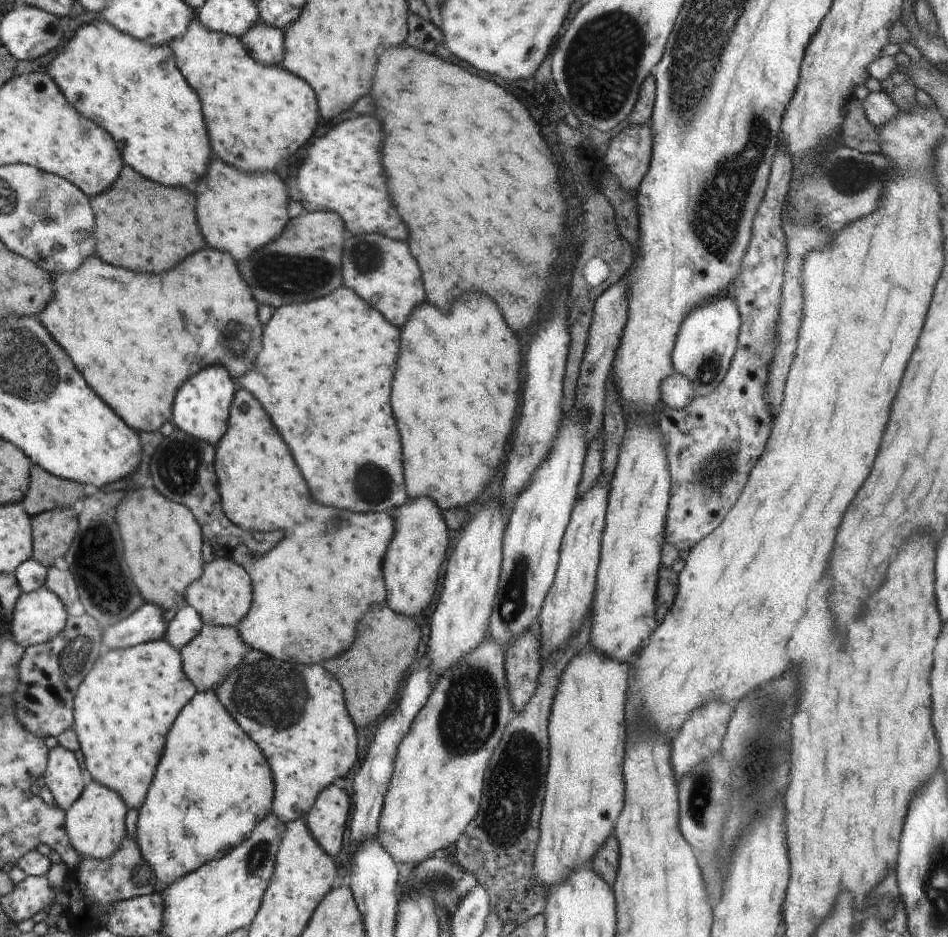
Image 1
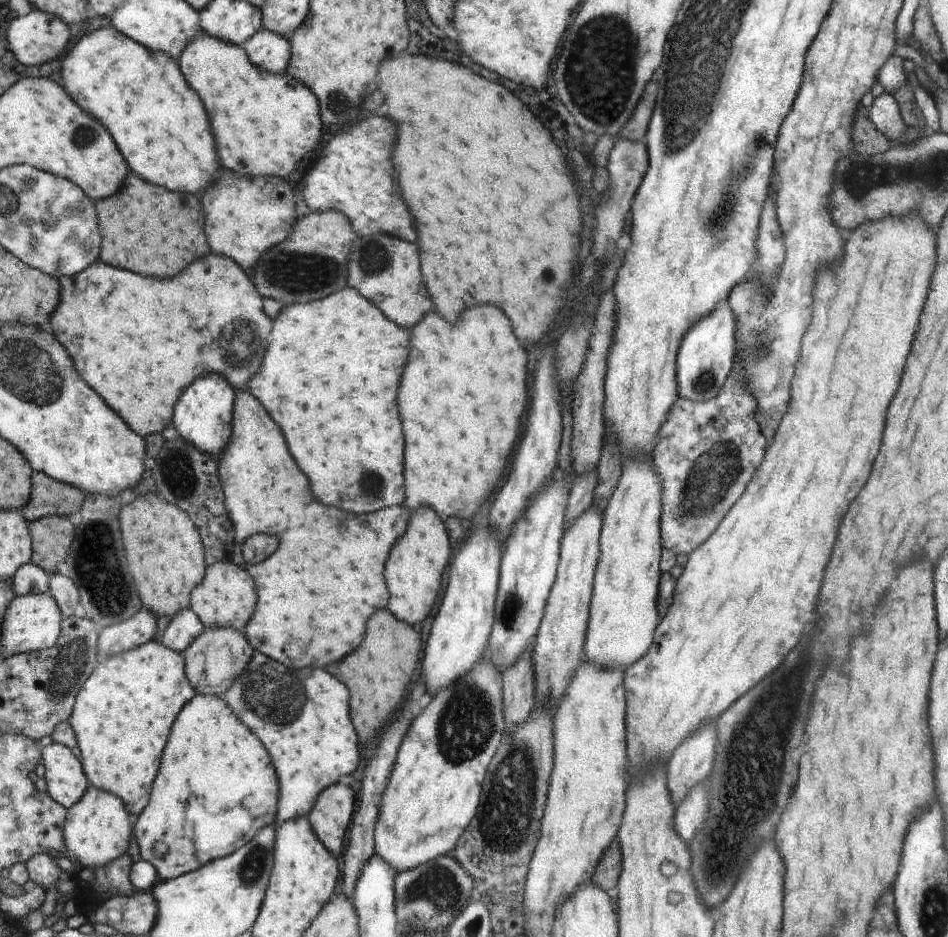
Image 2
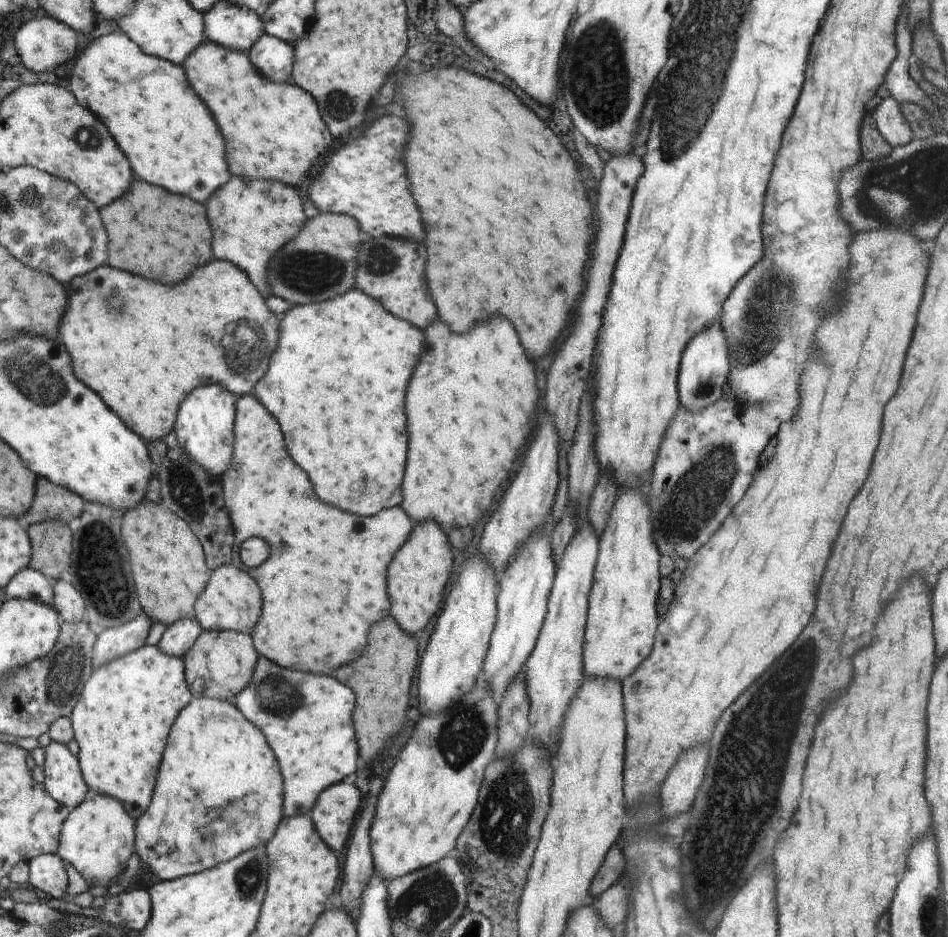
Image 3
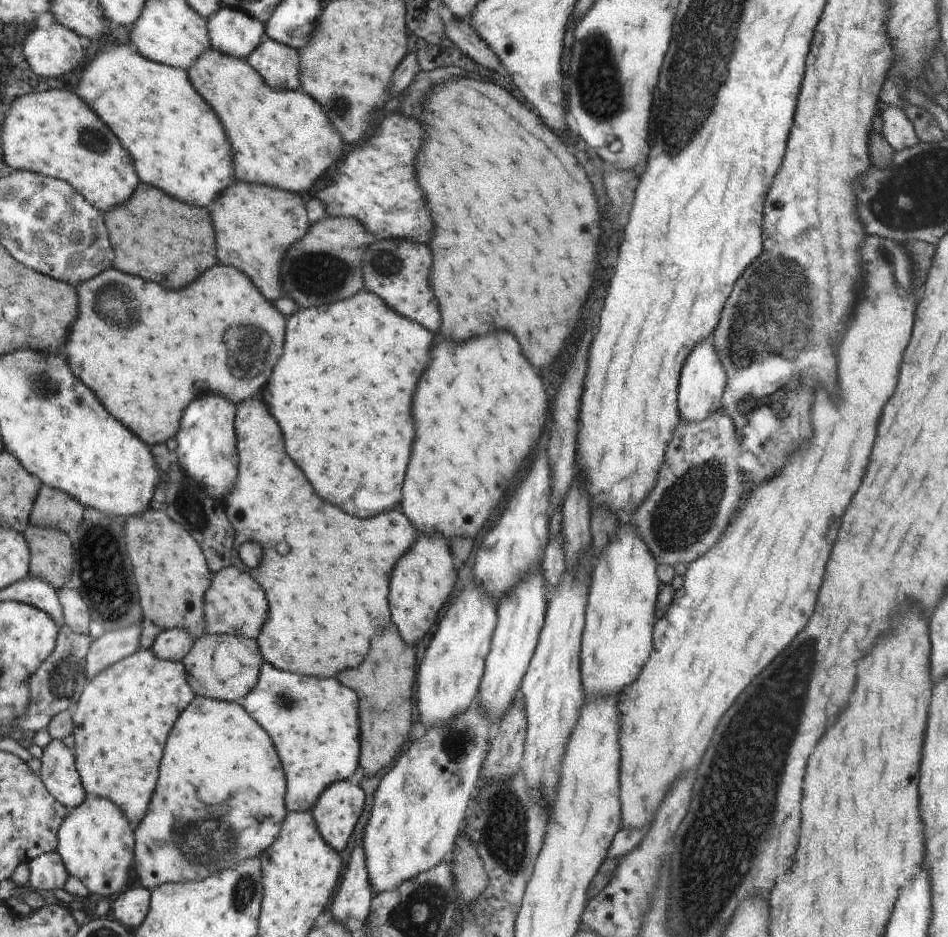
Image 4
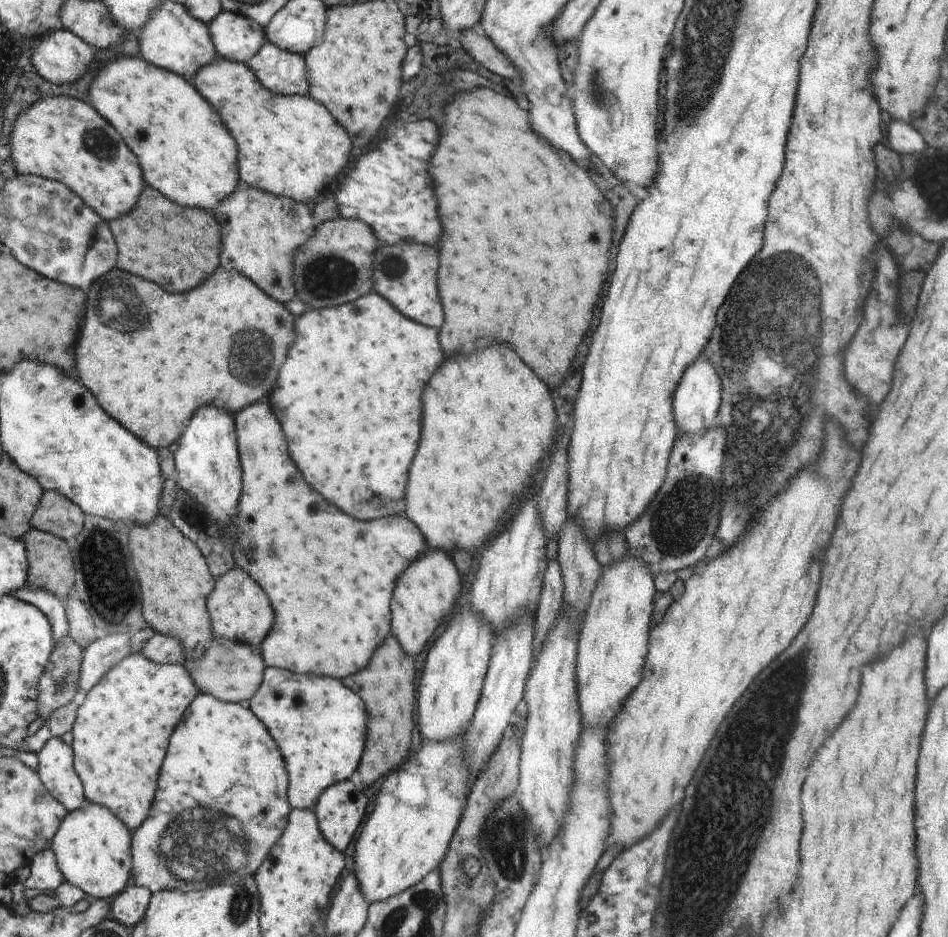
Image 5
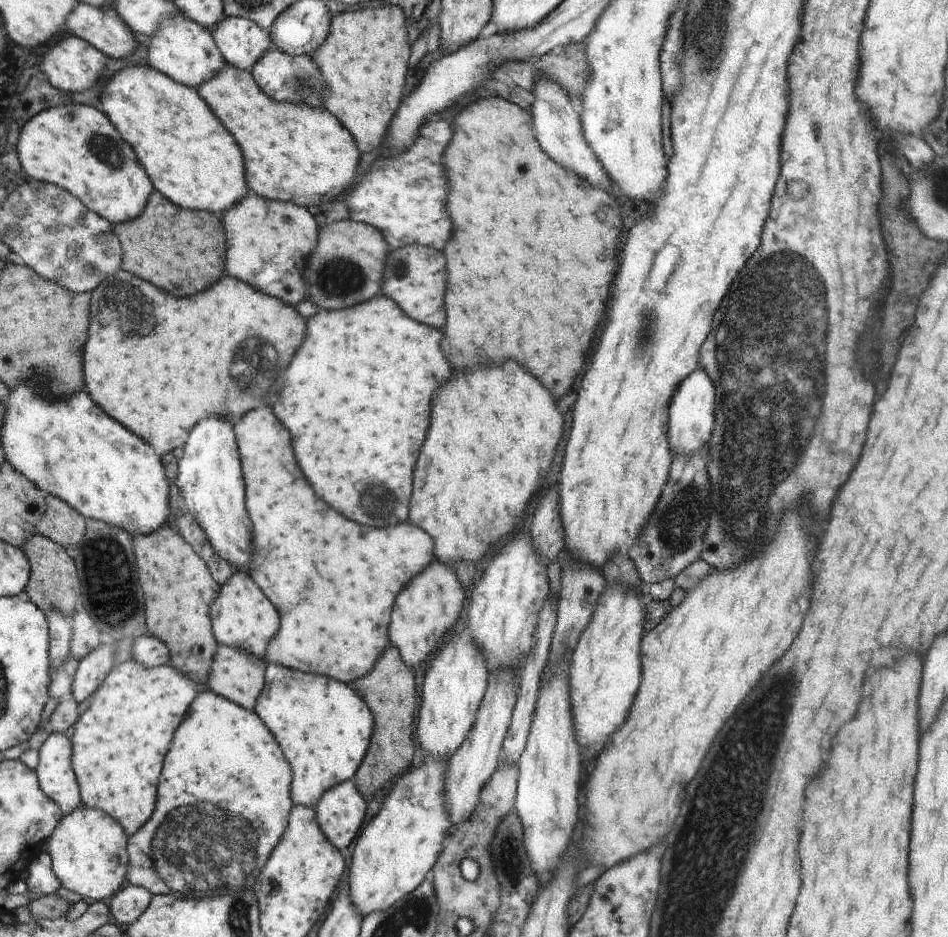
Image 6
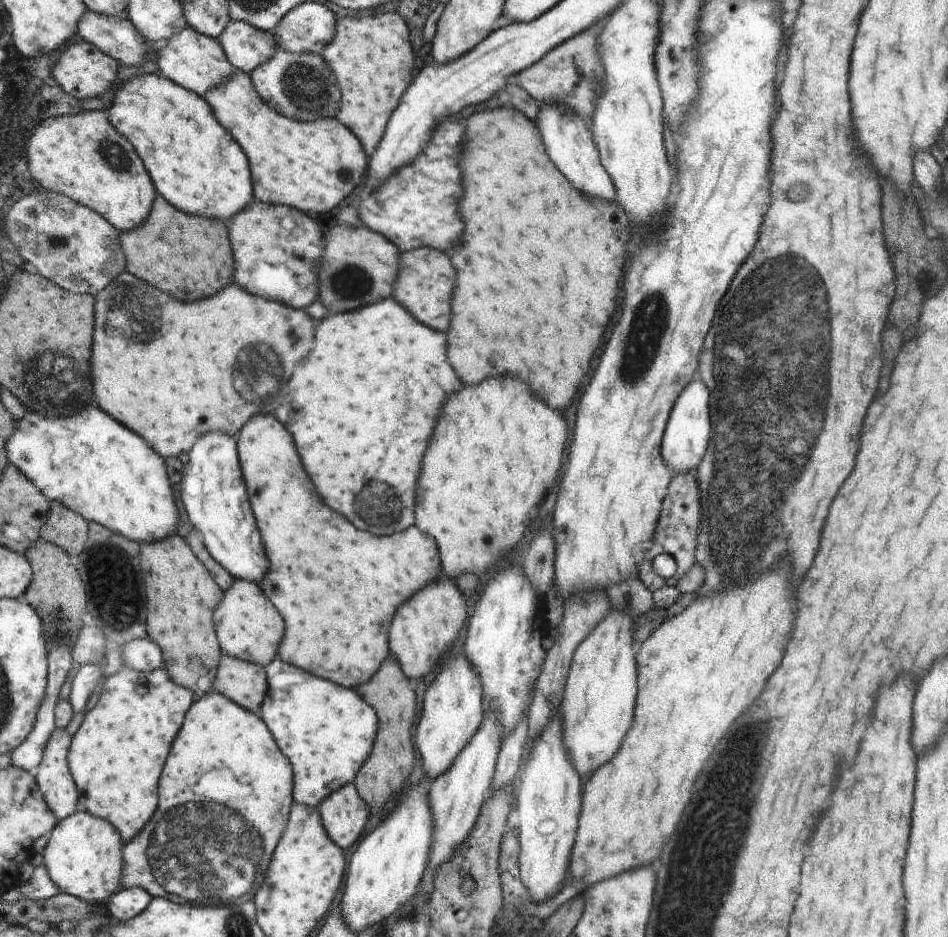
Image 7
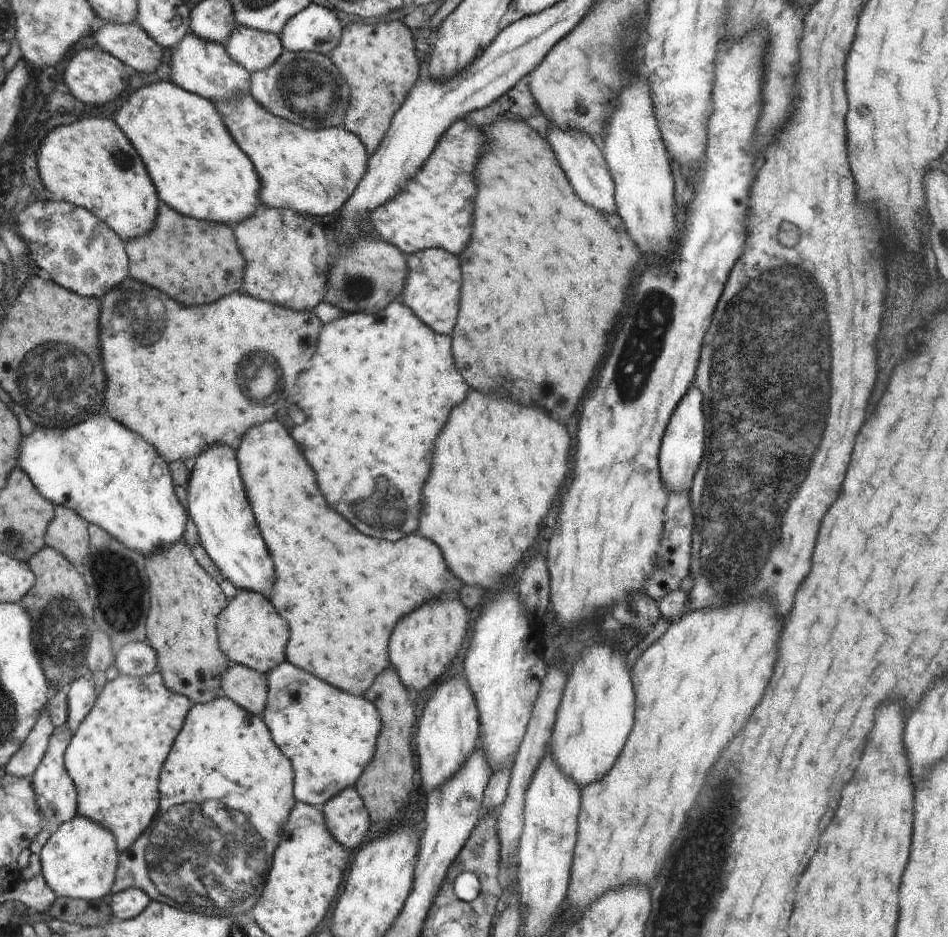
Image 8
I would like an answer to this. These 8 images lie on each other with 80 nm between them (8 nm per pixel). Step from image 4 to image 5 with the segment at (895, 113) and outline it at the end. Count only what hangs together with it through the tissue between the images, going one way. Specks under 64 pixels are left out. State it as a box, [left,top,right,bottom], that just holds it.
[884,119,928,156]

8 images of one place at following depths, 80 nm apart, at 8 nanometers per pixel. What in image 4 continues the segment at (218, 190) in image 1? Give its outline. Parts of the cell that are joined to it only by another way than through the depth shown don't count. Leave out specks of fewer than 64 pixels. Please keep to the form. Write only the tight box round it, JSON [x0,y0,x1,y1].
[210,180,310,303]

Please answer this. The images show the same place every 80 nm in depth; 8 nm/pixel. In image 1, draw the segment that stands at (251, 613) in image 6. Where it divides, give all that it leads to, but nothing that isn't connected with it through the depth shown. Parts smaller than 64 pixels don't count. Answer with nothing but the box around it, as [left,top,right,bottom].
[185,557,253,626]

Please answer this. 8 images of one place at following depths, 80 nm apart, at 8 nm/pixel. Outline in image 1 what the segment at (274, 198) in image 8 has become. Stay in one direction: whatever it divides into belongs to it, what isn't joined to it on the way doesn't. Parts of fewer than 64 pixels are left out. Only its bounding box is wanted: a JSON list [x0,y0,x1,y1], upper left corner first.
[170,13,319,173]

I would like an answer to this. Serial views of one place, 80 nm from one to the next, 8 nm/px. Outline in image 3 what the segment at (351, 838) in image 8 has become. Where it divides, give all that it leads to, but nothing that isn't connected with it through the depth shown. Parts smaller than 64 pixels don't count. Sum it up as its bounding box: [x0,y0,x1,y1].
[309,782,360,853]

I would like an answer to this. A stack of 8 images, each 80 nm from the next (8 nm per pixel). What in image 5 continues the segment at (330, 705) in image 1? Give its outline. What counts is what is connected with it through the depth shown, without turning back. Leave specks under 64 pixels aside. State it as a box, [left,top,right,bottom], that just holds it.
[248,667,370,810]

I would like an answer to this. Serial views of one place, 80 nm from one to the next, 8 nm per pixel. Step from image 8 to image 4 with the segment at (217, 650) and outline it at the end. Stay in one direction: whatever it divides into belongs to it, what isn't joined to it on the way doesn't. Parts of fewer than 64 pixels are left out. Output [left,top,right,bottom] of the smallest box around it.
[126,510,214,641]

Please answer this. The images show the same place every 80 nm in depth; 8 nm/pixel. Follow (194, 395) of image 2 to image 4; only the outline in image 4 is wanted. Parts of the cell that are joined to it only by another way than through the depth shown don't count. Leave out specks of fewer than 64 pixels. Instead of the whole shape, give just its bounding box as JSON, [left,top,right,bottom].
[177,394,240,502]

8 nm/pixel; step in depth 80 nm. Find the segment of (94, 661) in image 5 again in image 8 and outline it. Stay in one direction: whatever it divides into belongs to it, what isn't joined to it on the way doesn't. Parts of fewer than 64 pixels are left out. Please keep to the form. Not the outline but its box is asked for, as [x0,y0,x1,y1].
[67,673,96,730]

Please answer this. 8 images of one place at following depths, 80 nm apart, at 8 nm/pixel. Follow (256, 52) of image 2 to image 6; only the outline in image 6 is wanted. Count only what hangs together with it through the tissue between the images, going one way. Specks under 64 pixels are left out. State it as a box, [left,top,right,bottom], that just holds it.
[251,46,328,108]

